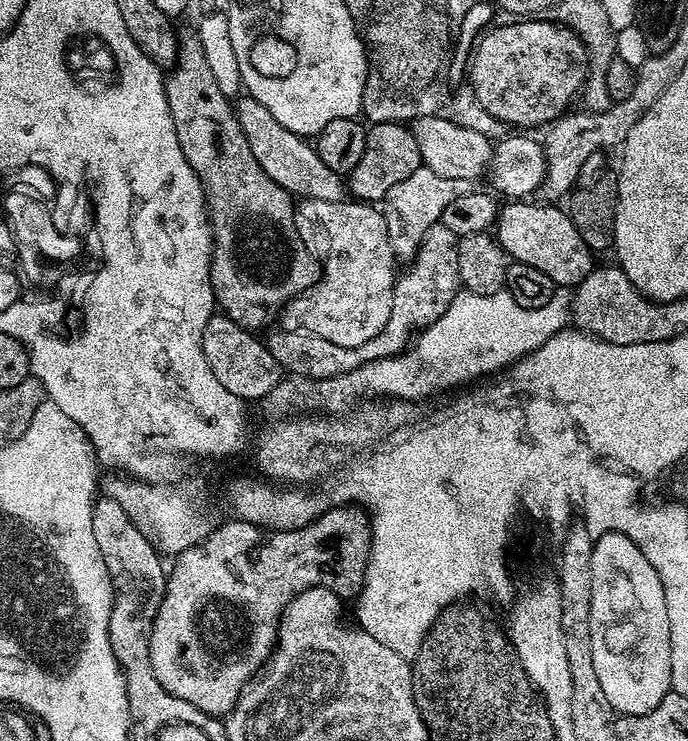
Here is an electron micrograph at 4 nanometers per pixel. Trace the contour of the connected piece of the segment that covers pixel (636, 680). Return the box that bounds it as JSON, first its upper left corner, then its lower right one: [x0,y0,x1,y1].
[590,532,670,716]

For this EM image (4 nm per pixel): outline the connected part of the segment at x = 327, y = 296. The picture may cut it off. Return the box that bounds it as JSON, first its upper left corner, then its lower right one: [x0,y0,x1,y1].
[278,198,398,346]

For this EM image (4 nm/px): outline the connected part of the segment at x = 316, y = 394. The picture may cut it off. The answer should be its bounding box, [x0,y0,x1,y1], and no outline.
[308,287,572,408]

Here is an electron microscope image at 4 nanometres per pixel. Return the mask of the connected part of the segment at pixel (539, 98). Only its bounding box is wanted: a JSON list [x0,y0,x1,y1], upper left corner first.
[474,21,588,126]

